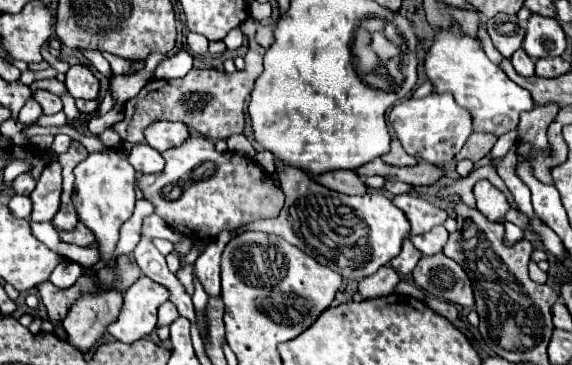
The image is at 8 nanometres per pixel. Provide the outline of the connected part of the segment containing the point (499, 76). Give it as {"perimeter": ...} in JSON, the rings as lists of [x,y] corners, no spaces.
{"perimeter":[[[456,25],[436,33],[434,45],[426,55],[426,75],[434,83],[436,93],[452,93],[456,103],[470,111],[474,131],[480,133],[500,137],[518,127],[518,115],[522,111],[530,111],[534,107],[530,93],[510,81],[506,73],[486,57],[480,43],[462,35]]]}

